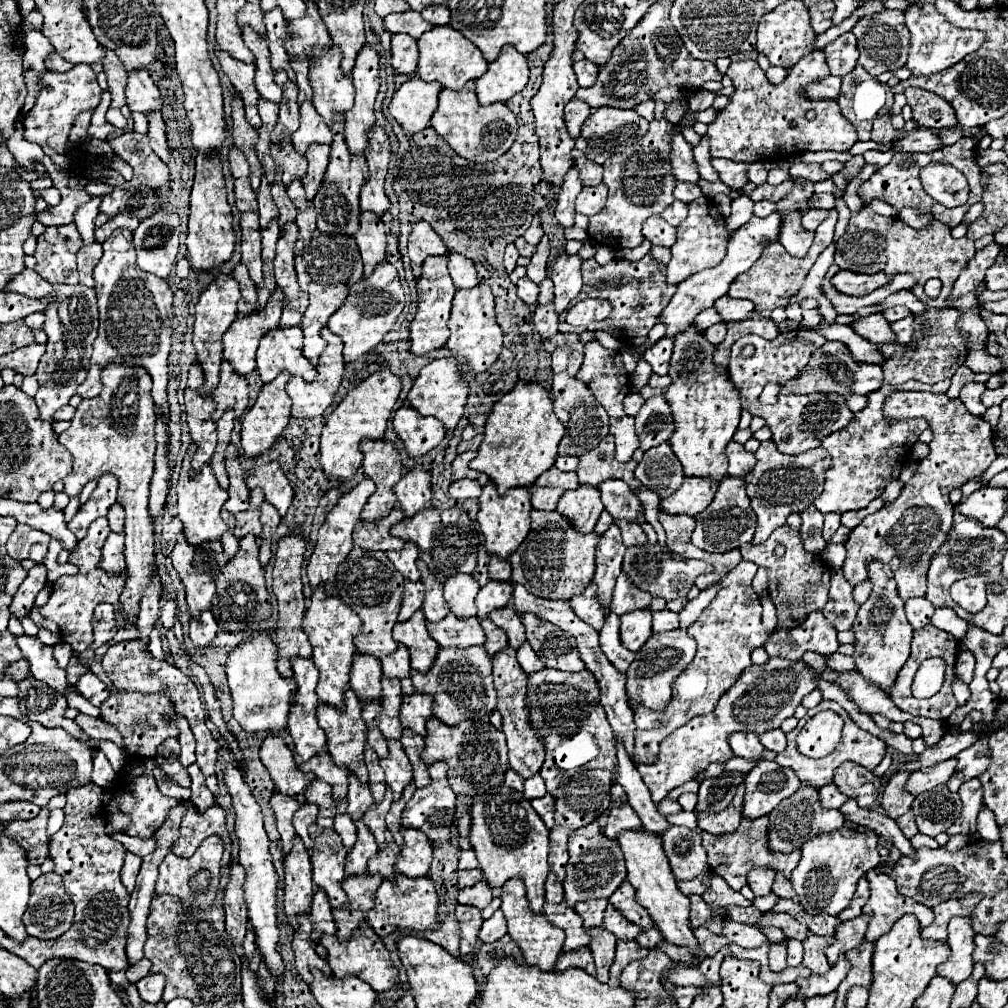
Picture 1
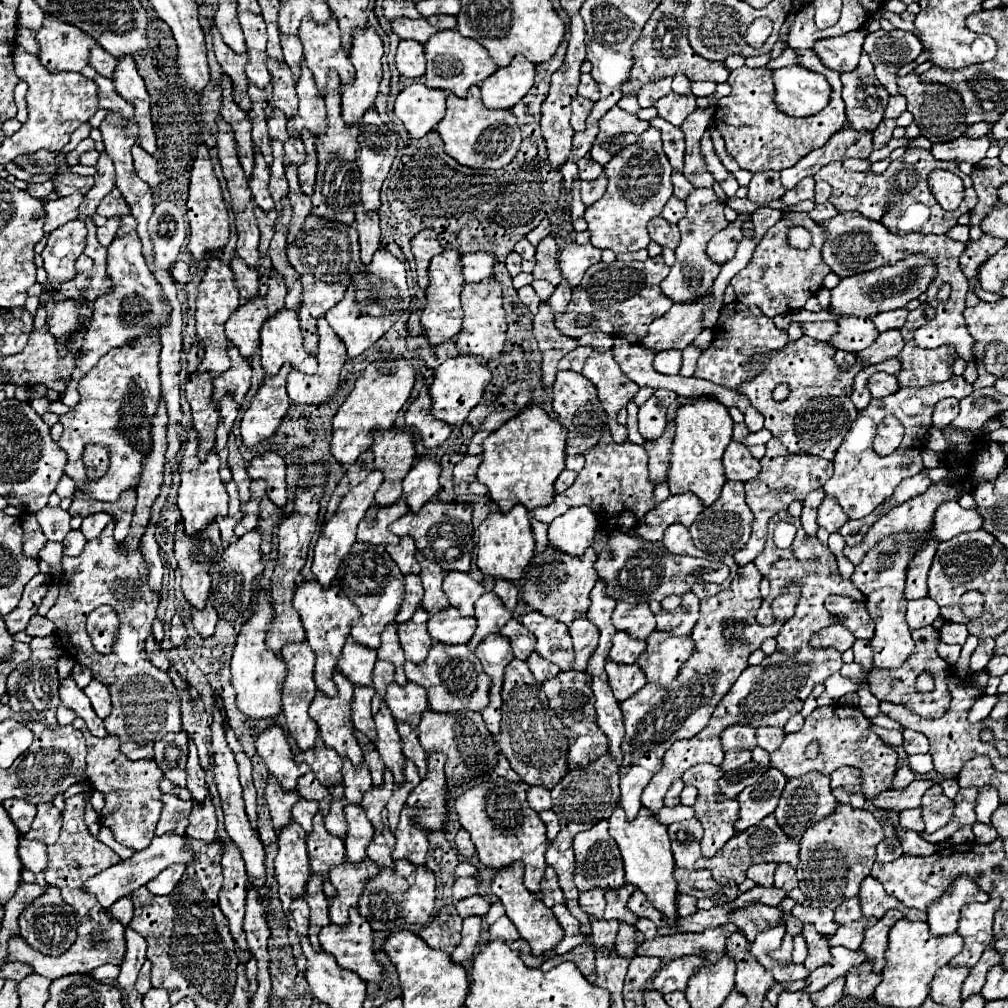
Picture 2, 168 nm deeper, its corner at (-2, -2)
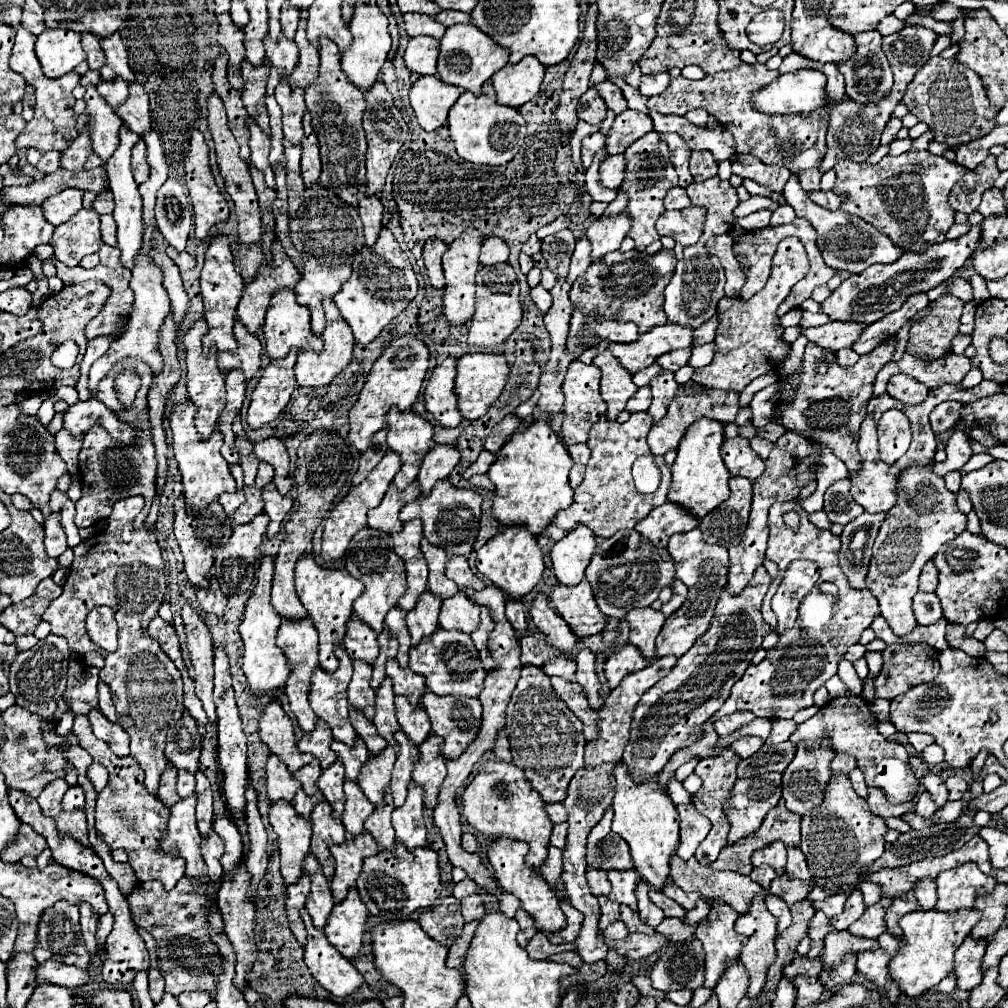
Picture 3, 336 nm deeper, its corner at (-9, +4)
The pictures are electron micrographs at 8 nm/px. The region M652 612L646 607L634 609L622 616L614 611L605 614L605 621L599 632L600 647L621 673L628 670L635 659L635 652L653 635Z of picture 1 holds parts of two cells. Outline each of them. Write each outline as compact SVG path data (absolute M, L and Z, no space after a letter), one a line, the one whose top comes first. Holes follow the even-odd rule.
M649 607L634 609L620 616L620 638L625 647L636 652L653 635L653 615Z
M614 611L605 614L603 627L599 632L599 643L611 663L618 668L621 673L625 673L632 661L635 659L635 652L630 651L622 643L620 638L620 616Z

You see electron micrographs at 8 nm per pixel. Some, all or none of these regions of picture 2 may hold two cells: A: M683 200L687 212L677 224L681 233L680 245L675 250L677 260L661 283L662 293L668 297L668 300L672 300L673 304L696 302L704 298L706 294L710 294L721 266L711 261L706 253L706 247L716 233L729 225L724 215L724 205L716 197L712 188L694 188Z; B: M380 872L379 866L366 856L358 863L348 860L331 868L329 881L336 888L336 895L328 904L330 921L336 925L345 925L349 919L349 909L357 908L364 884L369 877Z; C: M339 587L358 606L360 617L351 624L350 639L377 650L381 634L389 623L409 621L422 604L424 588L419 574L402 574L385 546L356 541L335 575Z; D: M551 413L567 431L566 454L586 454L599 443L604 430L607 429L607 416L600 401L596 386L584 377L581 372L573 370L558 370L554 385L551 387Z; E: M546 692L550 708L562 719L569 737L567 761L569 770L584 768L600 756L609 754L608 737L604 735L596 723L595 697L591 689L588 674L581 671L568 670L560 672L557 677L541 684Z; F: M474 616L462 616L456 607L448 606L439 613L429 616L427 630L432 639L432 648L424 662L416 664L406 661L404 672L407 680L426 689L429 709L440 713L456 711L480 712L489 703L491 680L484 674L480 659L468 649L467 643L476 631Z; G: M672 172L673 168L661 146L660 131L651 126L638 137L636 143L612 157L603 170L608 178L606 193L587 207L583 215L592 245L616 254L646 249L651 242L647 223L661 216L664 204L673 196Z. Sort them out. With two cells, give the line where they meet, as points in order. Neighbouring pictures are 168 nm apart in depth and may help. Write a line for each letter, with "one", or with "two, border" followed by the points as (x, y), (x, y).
A: one
B: one
C: two, border (404, 574), (404, 593), (394, 618), (395, 621)
D: one
E: one
F: two, border (433, 643), (439, 641), (448, 644), (466, 644)
G: one

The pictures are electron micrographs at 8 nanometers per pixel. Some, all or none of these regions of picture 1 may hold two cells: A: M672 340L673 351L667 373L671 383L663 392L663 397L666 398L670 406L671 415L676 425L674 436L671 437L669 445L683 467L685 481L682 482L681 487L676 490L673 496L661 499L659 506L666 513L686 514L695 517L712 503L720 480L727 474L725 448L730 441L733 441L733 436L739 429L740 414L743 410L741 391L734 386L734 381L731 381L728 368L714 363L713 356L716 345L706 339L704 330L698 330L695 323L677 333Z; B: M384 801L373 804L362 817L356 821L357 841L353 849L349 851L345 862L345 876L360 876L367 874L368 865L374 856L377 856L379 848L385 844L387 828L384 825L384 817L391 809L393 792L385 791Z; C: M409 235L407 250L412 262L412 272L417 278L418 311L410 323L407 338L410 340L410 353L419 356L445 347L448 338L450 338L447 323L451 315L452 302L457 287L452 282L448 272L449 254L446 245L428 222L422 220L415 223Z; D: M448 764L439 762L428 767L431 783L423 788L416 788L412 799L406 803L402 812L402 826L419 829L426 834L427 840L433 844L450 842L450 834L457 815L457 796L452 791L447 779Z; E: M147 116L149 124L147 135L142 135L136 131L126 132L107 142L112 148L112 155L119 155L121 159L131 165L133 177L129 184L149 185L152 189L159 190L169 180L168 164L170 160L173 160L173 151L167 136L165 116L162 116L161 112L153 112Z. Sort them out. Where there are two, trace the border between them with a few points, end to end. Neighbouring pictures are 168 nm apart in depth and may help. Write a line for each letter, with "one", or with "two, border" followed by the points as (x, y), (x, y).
A: two, border (685, 476), (709, 476), (719, 480)
B: two, border (362, 820), (371, 834), (379, 847)
C: two, border (447, 253), (429, 256), (422, 263), (420, 273), (416, 277)
D: one
E: two, border (147, 135), (149, 146), (167, 164)

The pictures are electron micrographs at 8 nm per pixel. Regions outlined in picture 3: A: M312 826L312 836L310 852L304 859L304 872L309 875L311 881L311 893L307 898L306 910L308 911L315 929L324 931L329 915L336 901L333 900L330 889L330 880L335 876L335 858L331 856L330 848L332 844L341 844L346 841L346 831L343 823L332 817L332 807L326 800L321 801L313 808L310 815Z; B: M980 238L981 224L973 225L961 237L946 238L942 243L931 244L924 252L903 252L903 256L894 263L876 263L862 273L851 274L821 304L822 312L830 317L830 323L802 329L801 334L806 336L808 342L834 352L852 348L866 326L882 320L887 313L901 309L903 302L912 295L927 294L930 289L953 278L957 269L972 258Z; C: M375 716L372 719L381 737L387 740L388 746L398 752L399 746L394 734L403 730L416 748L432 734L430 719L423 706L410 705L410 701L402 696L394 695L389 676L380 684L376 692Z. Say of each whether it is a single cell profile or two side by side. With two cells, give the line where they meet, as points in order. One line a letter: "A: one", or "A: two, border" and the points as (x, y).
A: two, border (310, 851), (318, 860), (322, 873), (329, 880)
B: two, border (830, 320), (854, 320), (865, 326)
C: two, border (395, 695), (394, 709), (396, 720), (402, 729)

